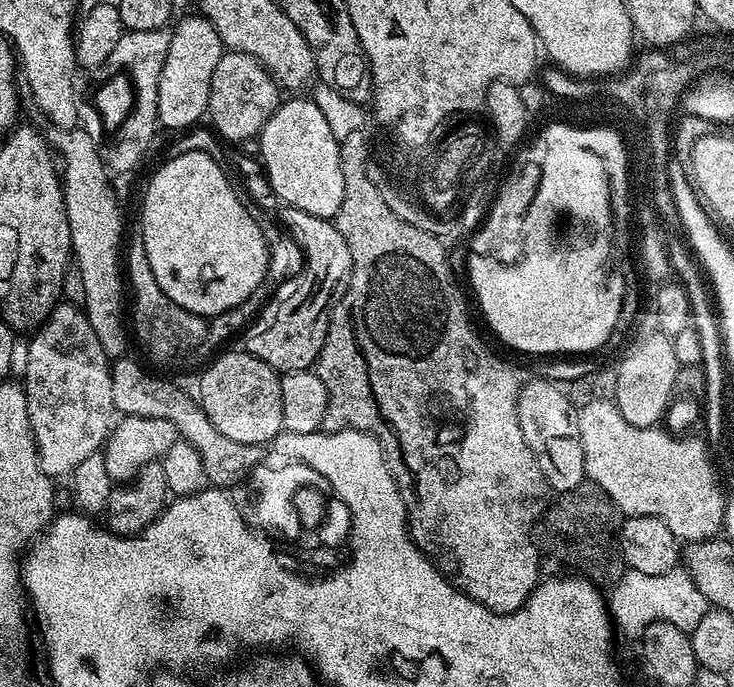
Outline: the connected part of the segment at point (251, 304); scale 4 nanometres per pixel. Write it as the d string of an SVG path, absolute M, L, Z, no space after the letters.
M257 211L255 218L260 223L260 229L264 231L264 237L268 243L268 272L262 278L262 282L258 282L258 286L254 289L254 294L250 294L250 298L246 298L246 302L238 302L238 306L234 306L230 310L222 310L222 314L211 317L208 320L208 333L203 342L200 343L199 351L215 353L217 350L223 349L231 336L239 337L241 333L247 329L260 314L261 308L272 298L272 293L288 279L289 276L296 276L304 269L304 252L300 249L300 244L295 238L288 235L287 231L279 223L276 224L264 212Z

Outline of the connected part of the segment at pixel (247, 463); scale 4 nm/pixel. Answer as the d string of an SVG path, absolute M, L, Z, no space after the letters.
M129 358L117 359L112 364L112 377L110 378L110 391L114 393L114 406L121 417L145 416L146 418L166 418L176 425L177 433L183 439L189 440L202 454L203 465L209 481L215 487L225 490L231 489L231 484L236 484L240 479L247 477L253 470L261 467L265 449L258 444L243 444L234 442L234 438L226 438L210 422L204 413L200 401L195 395L183 392L176 384L163 380L160 376L151 376L140 364L135 364Z

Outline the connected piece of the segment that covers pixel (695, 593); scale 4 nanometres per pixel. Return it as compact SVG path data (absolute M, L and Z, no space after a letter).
M680 566L671 568L666 574L642 574L642 570L628 568L620 581L611 585L606 603L615 627L619 631L621 628L628 636L636 637L654 622L670 622L679 628L691 630L710 611L707 598L698 590L690 573Z

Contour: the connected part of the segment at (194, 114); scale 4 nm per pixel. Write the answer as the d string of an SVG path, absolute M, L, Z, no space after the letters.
M203 14L188 16L185 20L177 19L176 28L171 29L170 50L158 78L158 114L159 127L188 128L200 119L205 119L210 98L210 82L214 78L214 66L226 51L218 30Z

